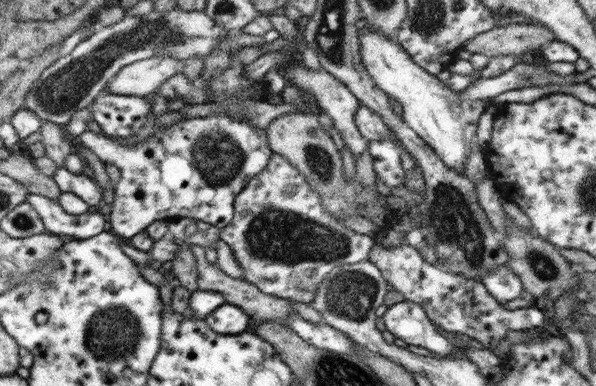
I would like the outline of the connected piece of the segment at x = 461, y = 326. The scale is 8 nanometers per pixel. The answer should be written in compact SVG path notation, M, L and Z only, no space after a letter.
M374 243L369 260L380 269L381 275L388 284L392 284L394 291L402 293L405 301L422 306L434 324L438 324L446 332L468 334L478 340L482 348L488 350L500 344L508 330L540 328L549 319L535 306L506 310L486 291L482 283L428 264L417 247L407 243L394 248Z

